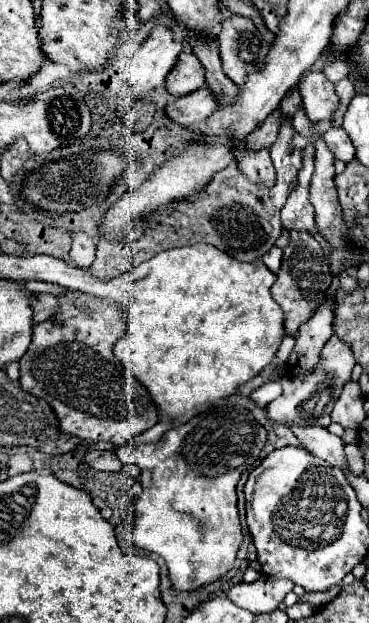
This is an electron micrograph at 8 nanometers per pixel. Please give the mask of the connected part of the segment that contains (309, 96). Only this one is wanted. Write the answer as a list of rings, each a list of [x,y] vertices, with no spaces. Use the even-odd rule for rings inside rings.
[[[305,73],[299,81],[299,93],[311,121],[331,121],[339,109],[339,97],[333,91],[333,83],[327,81],[323,73]]]

